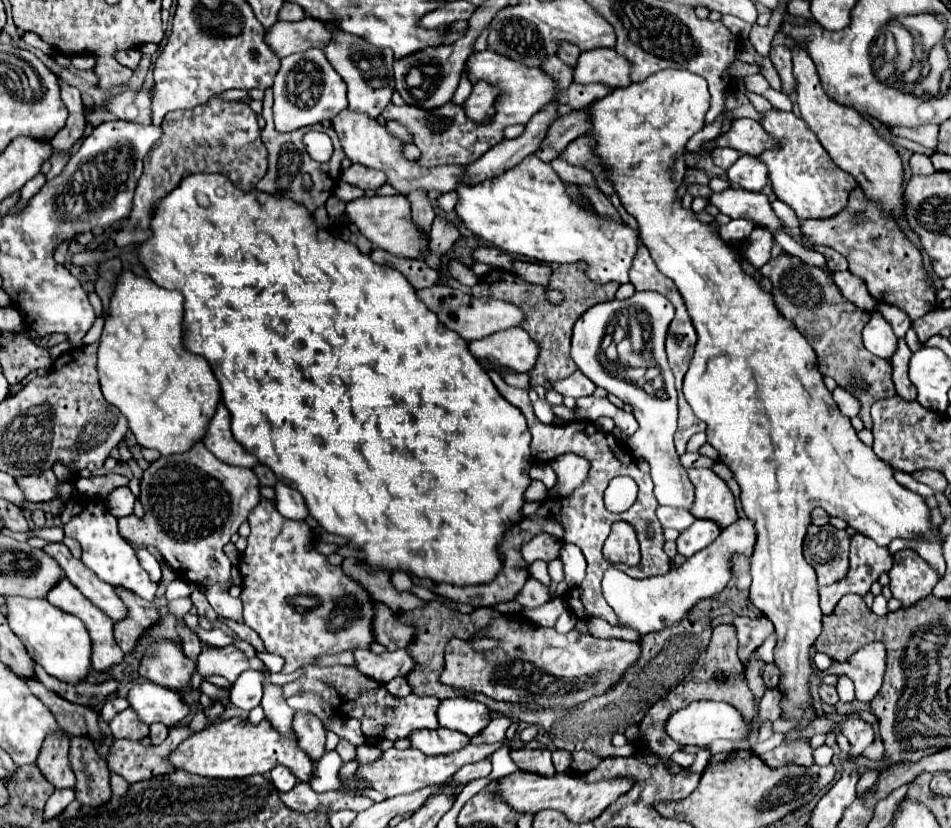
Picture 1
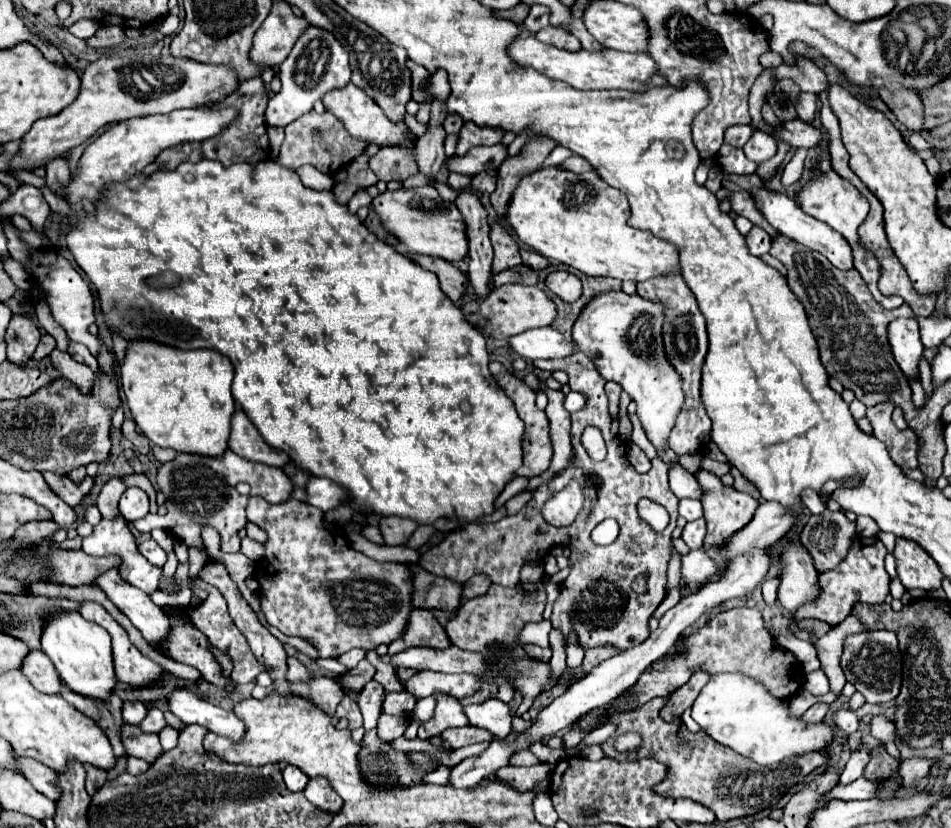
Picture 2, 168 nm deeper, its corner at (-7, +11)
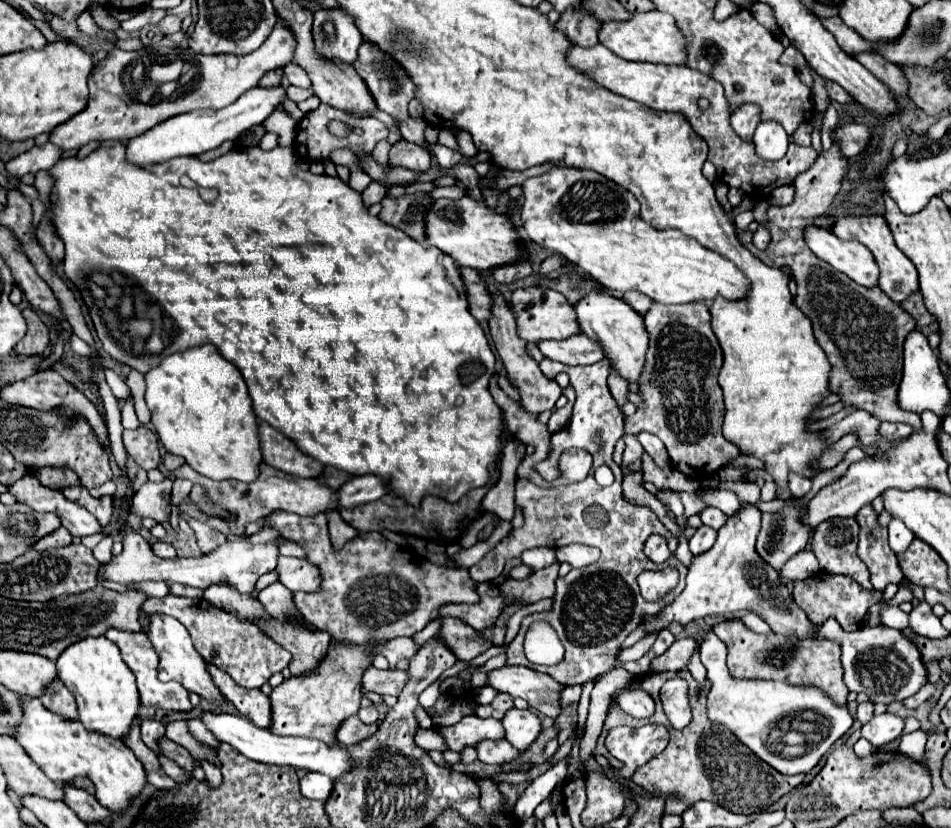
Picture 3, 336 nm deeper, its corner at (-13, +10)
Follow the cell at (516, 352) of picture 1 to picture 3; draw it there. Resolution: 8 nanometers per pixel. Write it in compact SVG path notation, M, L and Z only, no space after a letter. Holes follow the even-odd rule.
M578 333L576 337L568 337L564 341L540 341L538 349L544 357L552 361L560 361L566 365L592 365L604 359L604 353L598 343L590 341L586 335Z

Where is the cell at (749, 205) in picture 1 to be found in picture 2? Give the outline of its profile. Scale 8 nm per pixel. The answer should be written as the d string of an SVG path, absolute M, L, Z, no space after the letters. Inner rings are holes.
M760 188L760 190L752 192L752 198L756 202L756 208L764 214L764 218L770 222L770 226L774 230L778 230L780 234L796 240L798 244L802 244L802 246L806 246L810 250L820 252L822 256L826 256L840 270L852 270L854 268L854 264L852 264L852 248L850 248L850 244L846 244L846 238L842 234L834 232L830 226L826 226L826 224L814 220L812 216L804 214L804 210L792 198L788 198L784 194L778 194L778 192L770 192L768 188Z

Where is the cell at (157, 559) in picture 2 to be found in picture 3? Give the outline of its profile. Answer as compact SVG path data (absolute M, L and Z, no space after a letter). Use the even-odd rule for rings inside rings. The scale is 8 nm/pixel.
M156 541L156 543L152 543L152 551L154 551L158 557L162 557L162 559L172 559L172 557L176 557L176 549L174 549L170 543L166 543L166 541Z

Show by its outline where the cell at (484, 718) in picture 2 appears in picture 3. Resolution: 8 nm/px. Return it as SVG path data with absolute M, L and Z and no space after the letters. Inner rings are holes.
M512 707L504 717L502 717L502 727L504 727L504 737L518 749L524 751L528 749L536 737L540 735L540 719L528 711L528 709L516 709Z

